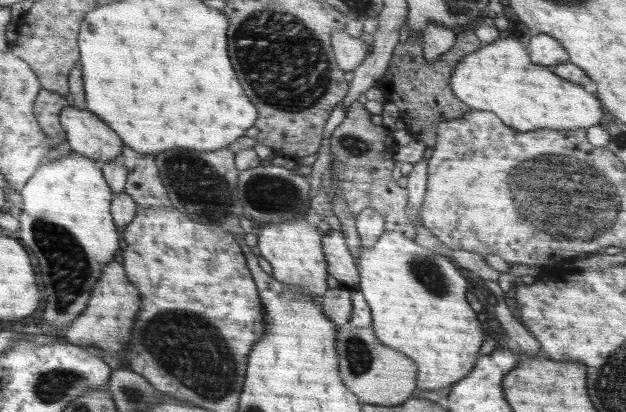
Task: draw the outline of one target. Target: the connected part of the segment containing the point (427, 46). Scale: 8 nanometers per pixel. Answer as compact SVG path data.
M430 22L417 36L421 39L423 56L428 63L438 61L442 55L448 54L457 33L446 26Z

